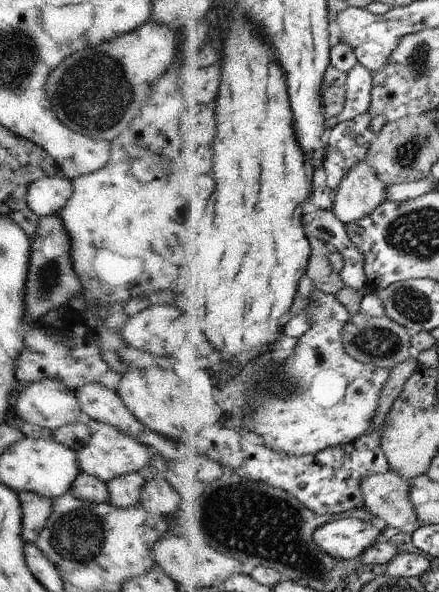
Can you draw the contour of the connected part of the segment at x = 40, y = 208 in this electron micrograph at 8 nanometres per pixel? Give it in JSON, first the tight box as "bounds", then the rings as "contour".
{"bounds":[27,176,72,217],"contour":[[[45,176],[35,180],[27,190],[28,206],[40,217],[57,216],[72,196],[69,178]]]}

